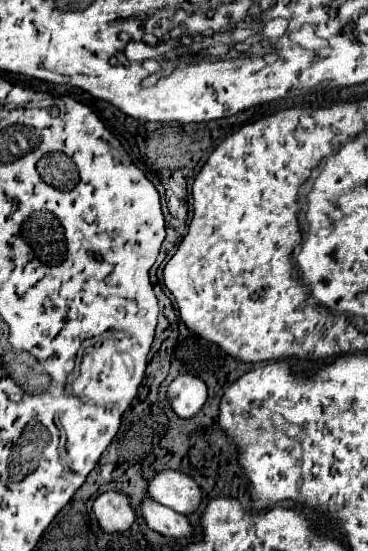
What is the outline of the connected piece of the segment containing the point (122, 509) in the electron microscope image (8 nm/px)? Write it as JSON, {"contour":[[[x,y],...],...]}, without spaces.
{"contour":[[[108,491],[96,497],[92,513],[104,533],[122,533],[134,523],[134,511],[124,493]]]}

